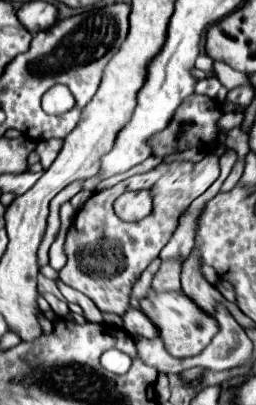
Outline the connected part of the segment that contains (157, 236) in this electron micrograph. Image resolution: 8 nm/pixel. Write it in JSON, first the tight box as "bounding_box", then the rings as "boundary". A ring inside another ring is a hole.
{"bounding_box":[60,154,220,316],"boundary":[[[206,154],[200,162],[178,162],[178,160],[162,162],[146,174],[132,176],[106,192],[94,194],[76,214],[74,224],[68,232],[64,244],[68,262],[60,270],[60,280],[70,288],[92,298],[100,310],[122,316],[128,310],[128,296],[134,282],[146,270],[150,260],[158,258],[160,250],[172,238],[178,214],[182,214],[200,194],[204,194],[218,178],[218,174],[220,174],[218,156]],[[132,190],[148,190],[154,202],[152,212],[138,222],[126,222],[118,218],[112,208],[118,196]]]}

